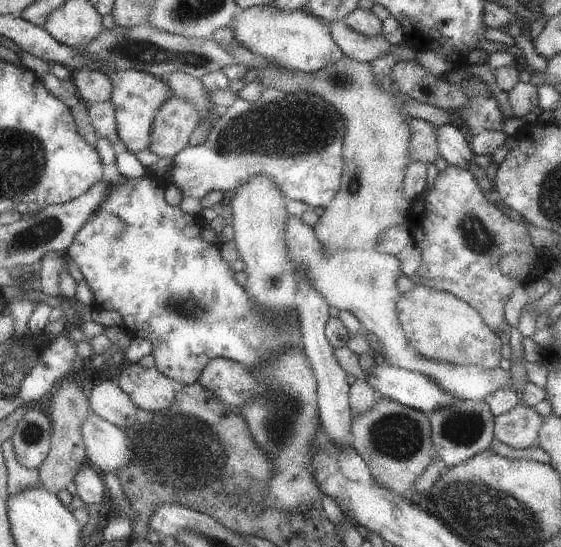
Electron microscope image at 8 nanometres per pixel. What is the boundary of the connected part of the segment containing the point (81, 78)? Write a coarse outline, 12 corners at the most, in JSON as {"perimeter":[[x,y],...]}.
{"perimeter":[[70,71],[82,100],[110,101],[114,84],[106,72]]}

